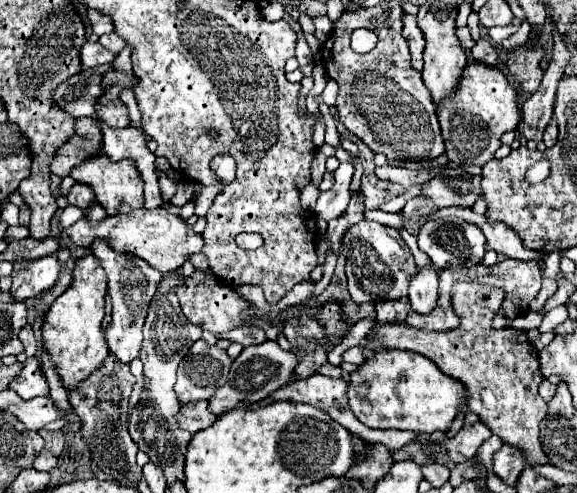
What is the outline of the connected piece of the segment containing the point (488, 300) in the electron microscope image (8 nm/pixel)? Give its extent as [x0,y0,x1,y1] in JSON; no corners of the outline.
[368,281,548,465]

